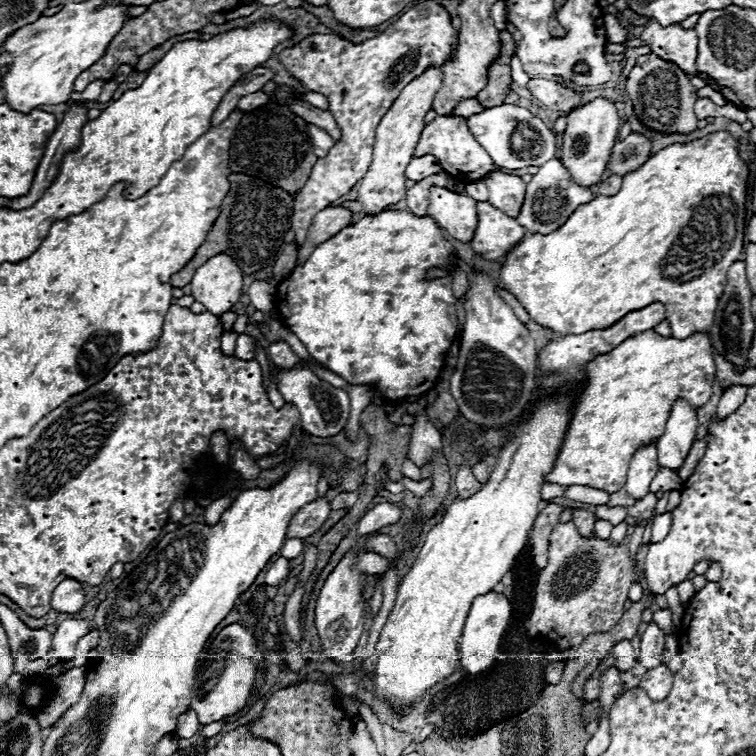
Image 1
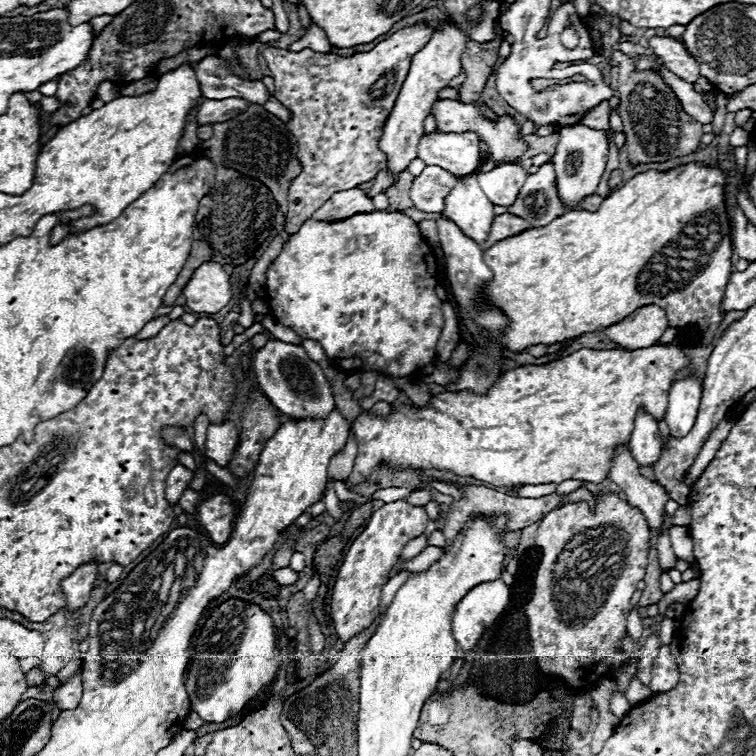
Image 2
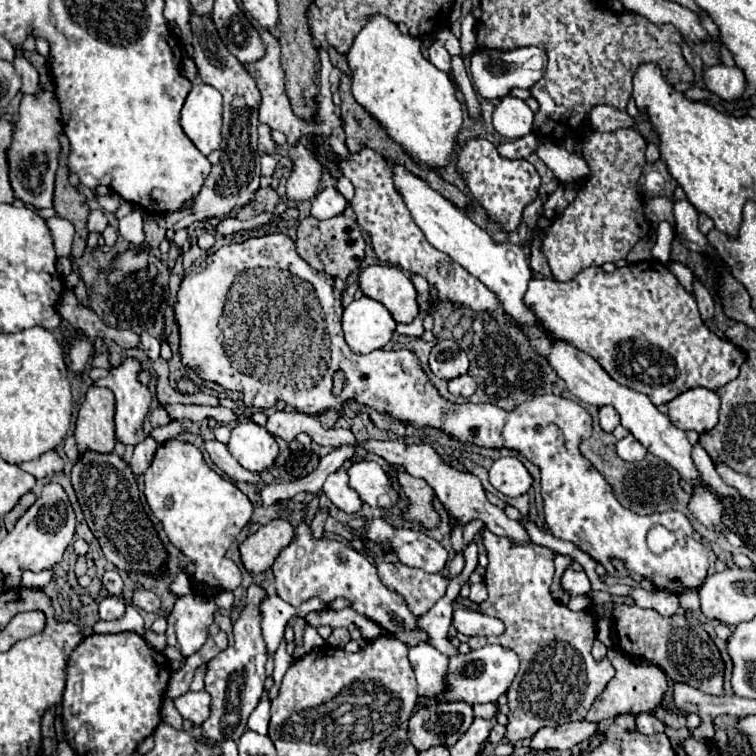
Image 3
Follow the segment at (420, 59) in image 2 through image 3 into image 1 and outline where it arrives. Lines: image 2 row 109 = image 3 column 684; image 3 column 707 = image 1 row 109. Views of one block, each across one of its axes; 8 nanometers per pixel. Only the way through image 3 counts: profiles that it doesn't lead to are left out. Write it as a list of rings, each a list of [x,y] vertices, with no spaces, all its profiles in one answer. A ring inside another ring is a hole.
[[[430,66],[424,74],[414,78],[406,84],[406,88],[400,92],[400,96],[392,102],[390,110],[384,114],[376,128],[376,140],[372,148],[372,164],[366,172],[366,176],[358,182],[358,200],[362,202],[364,210],[358,216],[376,214],[382,212],[386,206],[396,204],[404,198],[404,182],[406,182],[406,166],[410,164],[414,156],[414,148],[418,144],[420,132],[424,128],[424,116],[432,108],[434,96],[442,84],[442,70],[440,66]]]

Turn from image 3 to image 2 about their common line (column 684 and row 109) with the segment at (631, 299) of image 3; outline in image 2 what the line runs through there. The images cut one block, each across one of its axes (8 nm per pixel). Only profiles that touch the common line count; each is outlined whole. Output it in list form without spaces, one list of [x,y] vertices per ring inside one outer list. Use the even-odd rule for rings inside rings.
[[[418,22],[378,42],[370,52],[358,52],[348,58],[342,58],[338,54],[314,52],[310,48],[304,48],[300,52],[290,52],[290,50],[268,46],[262,52],[262,58],[266,60],[274,78],[274,98],[294,114],[286,126],[298,140],[298,160],[302,162],[300,176],[296,176],[288,188],[288,214],[286,214],[288,234],[298,232],[302,222],[308,220],[312,212],[320,208],[324,200],[328,200],[328,196],[342,190],[356,188],[364,182],[370,182],[380,170],[386,168],[386,156],[378,148],[378,140],[382,132],[376,132],[376,130],[382,128],[384,120],[388,118],[398,98],[402,82],[410,70],[412,56],[428,44],[428,40],[432,38],[432,32],[434,28],[430,24]]]

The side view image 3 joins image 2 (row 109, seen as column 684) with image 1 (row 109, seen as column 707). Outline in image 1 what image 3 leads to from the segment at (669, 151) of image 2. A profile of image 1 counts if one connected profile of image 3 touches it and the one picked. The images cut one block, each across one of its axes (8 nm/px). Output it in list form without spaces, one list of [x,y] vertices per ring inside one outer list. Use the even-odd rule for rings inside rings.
[[[656,54],[640,56],[626,80],[626,96],[632,102],[634,116],[650,130],[660,134],[692,134],[698,118],[694,116],[696,88],[690,84],[690,76],[680,72],[676,64],[660,60]]]

